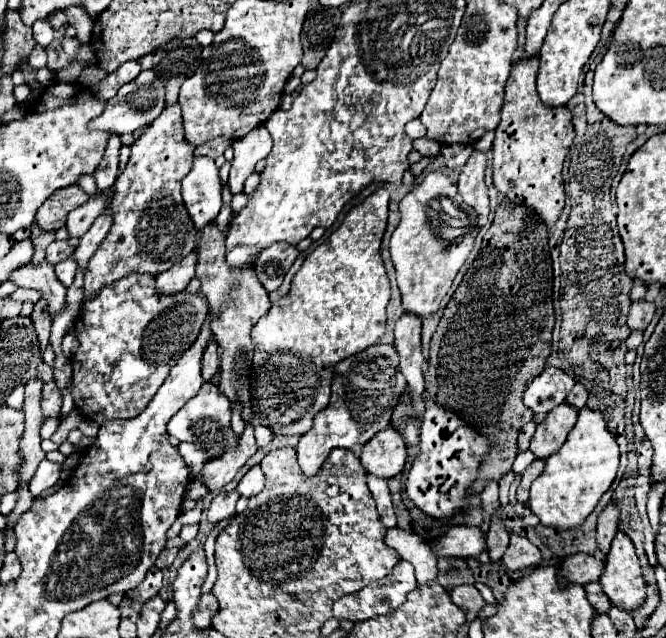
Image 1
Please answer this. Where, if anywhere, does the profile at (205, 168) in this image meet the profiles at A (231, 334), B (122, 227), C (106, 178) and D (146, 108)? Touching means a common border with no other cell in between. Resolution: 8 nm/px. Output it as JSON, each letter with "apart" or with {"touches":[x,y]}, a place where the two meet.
{"A":{"touches":[206,226]},"B":{"touches":[182,197]},"C":"apart","D":"apart"}

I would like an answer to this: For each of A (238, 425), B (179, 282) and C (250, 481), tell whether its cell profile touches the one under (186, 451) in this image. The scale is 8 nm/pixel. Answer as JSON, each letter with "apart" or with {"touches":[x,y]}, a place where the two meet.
{"A":"apart","B":"apart","C":"apart"}

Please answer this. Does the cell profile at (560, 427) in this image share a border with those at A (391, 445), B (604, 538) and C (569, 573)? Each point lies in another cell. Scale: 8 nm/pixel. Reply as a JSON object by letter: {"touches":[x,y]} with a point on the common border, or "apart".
{"A":"apart","B":"apart","C":"apart"}

